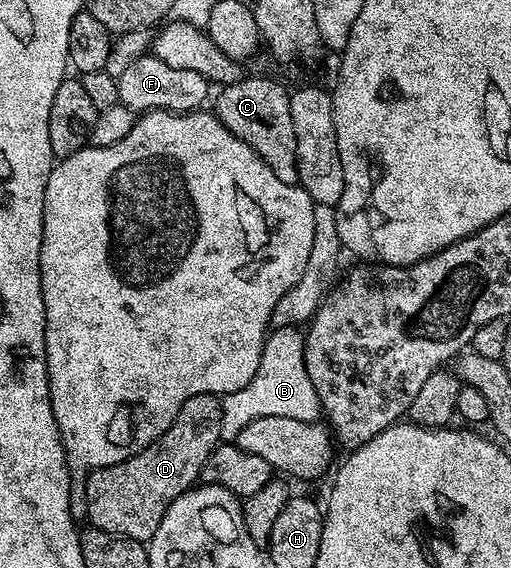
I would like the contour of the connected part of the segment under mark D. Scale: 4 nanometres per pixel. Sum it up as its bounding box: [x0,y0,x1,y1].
[86,394,222,543]

